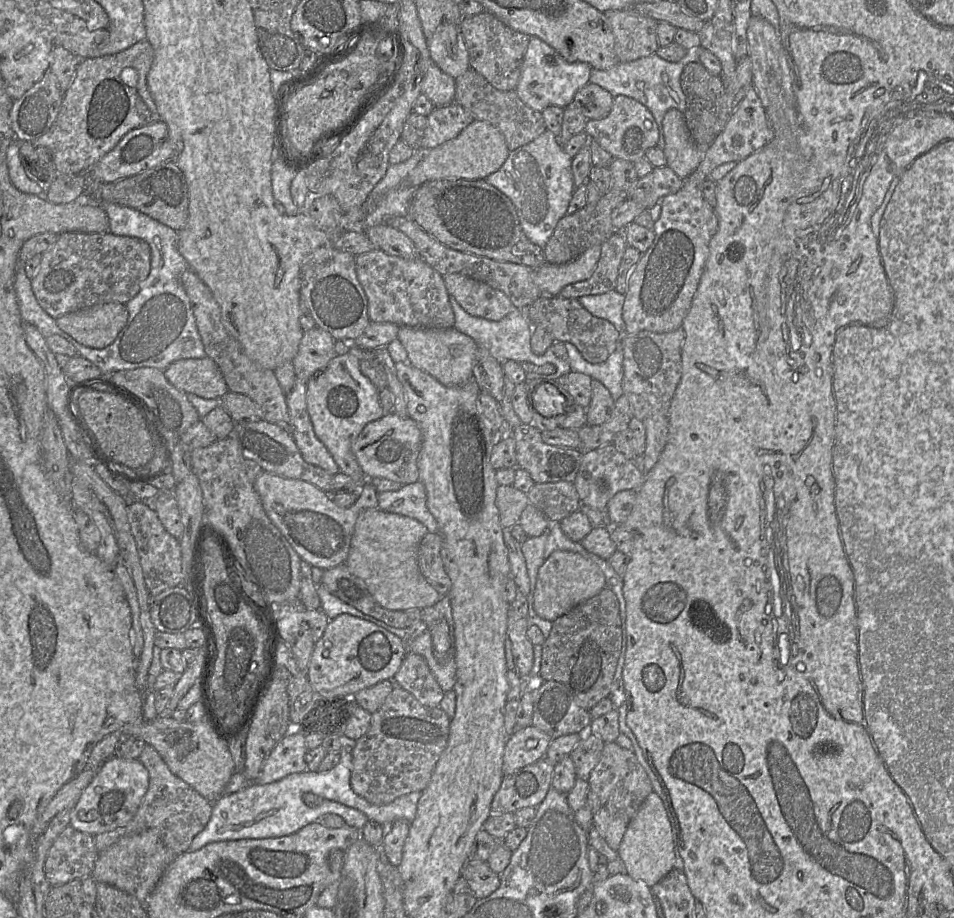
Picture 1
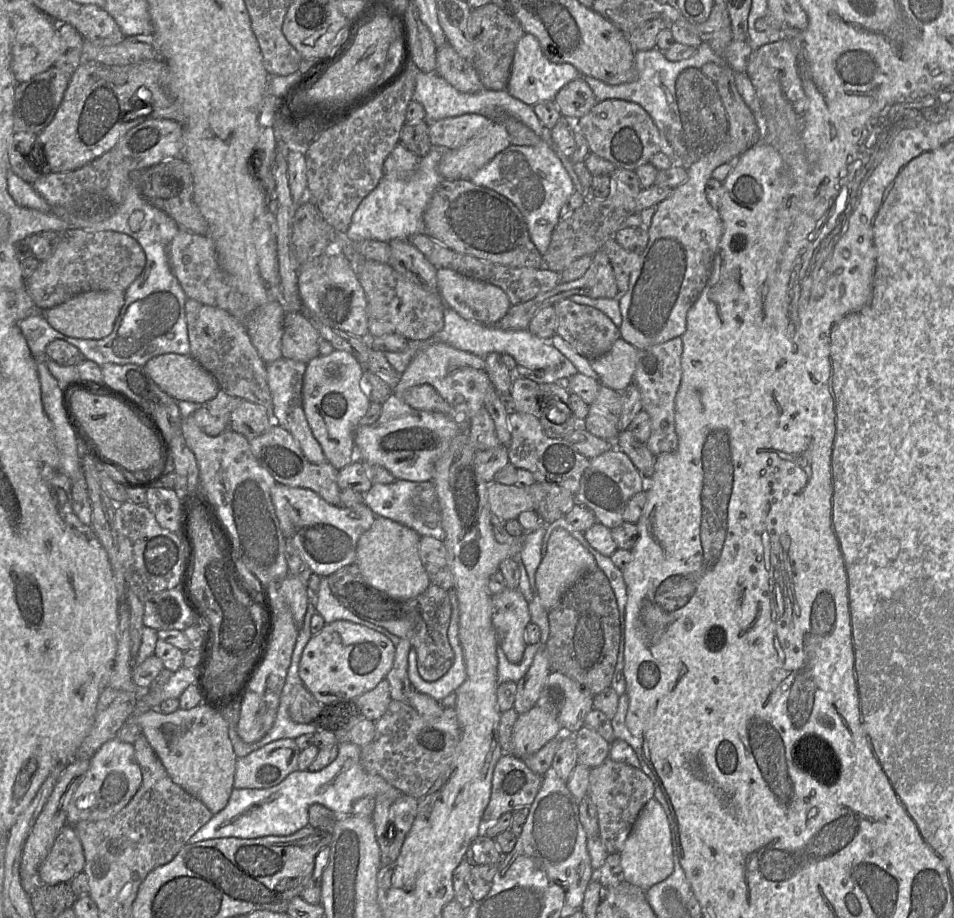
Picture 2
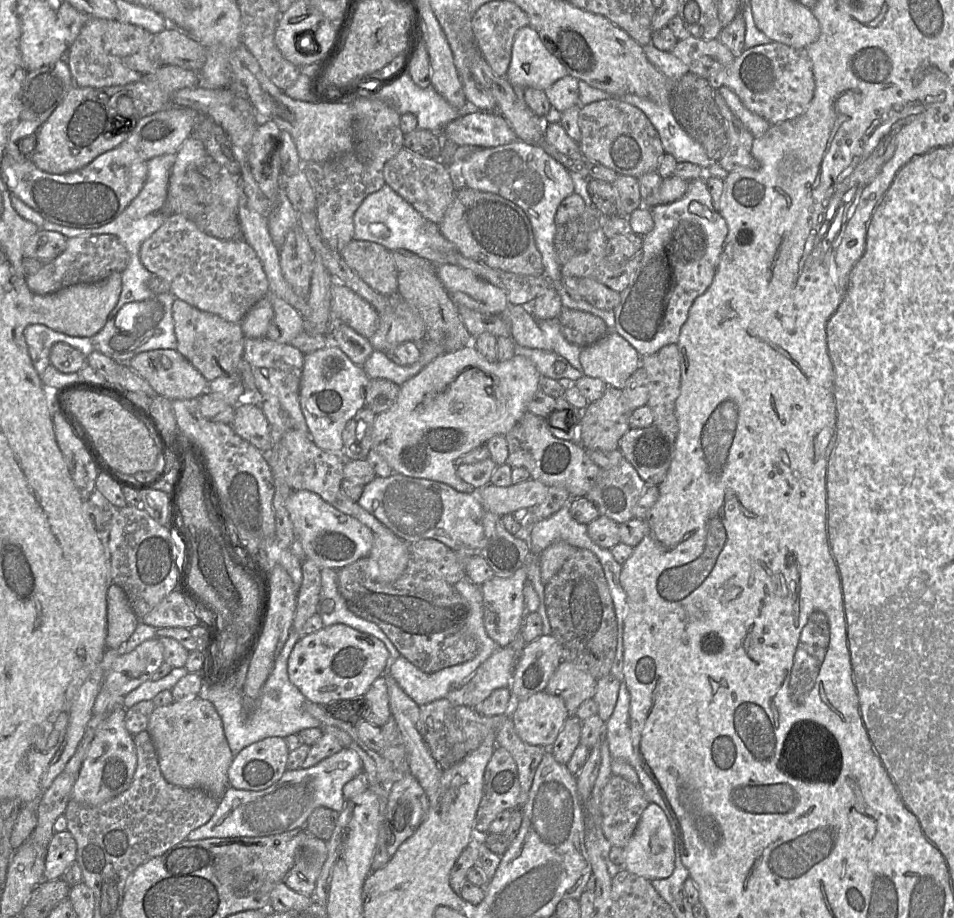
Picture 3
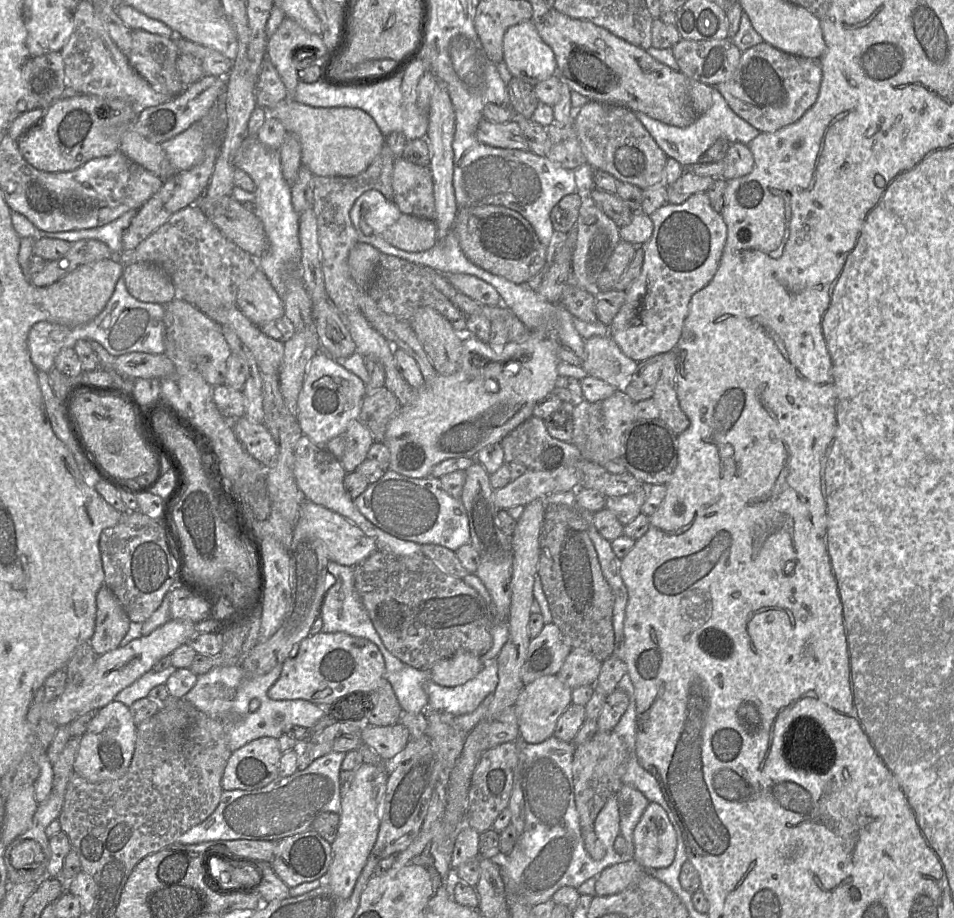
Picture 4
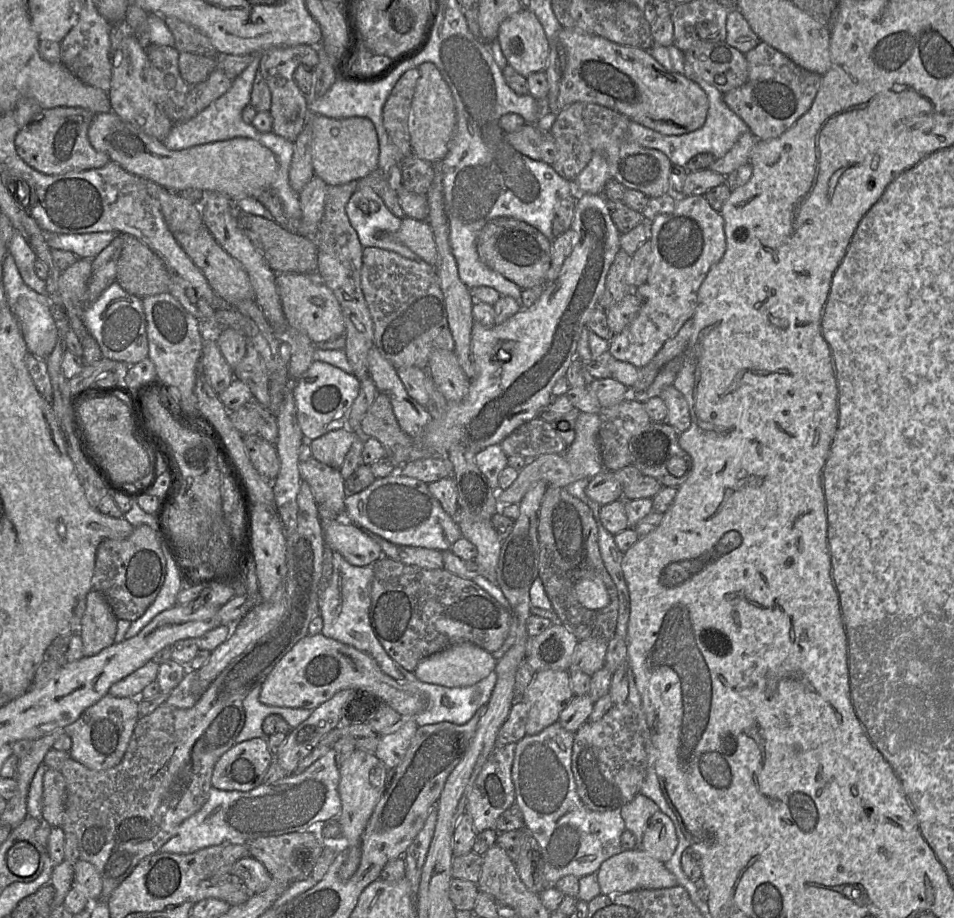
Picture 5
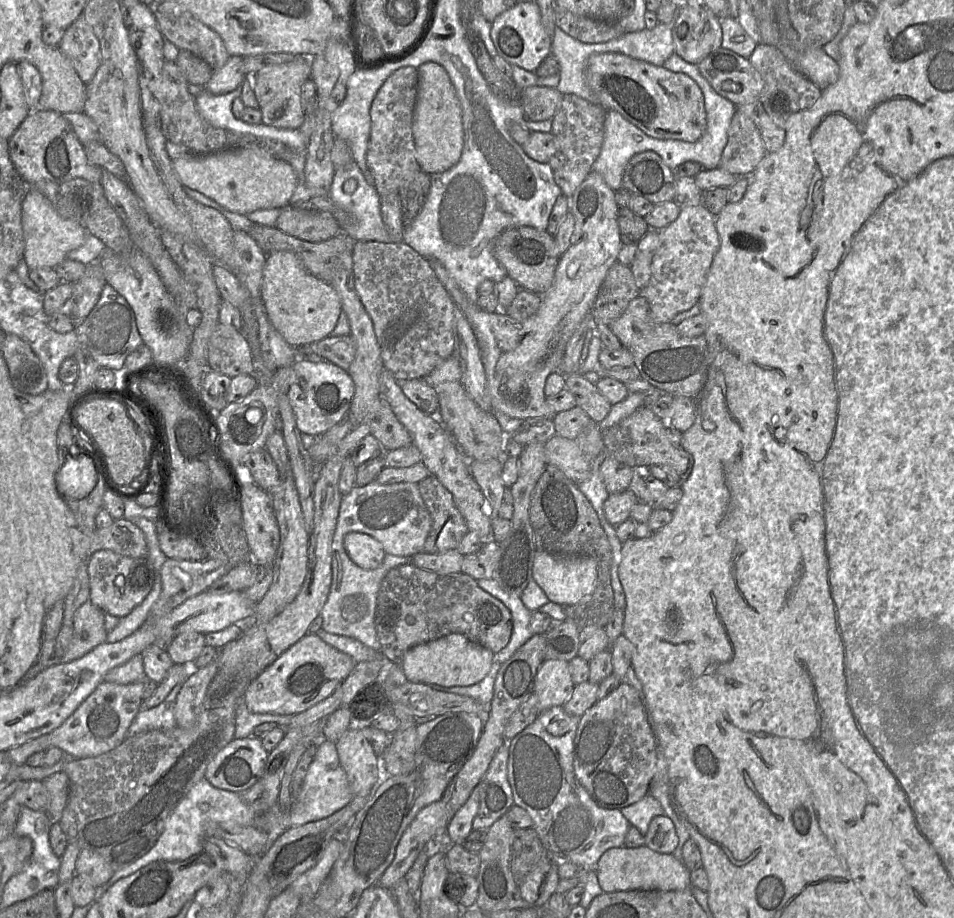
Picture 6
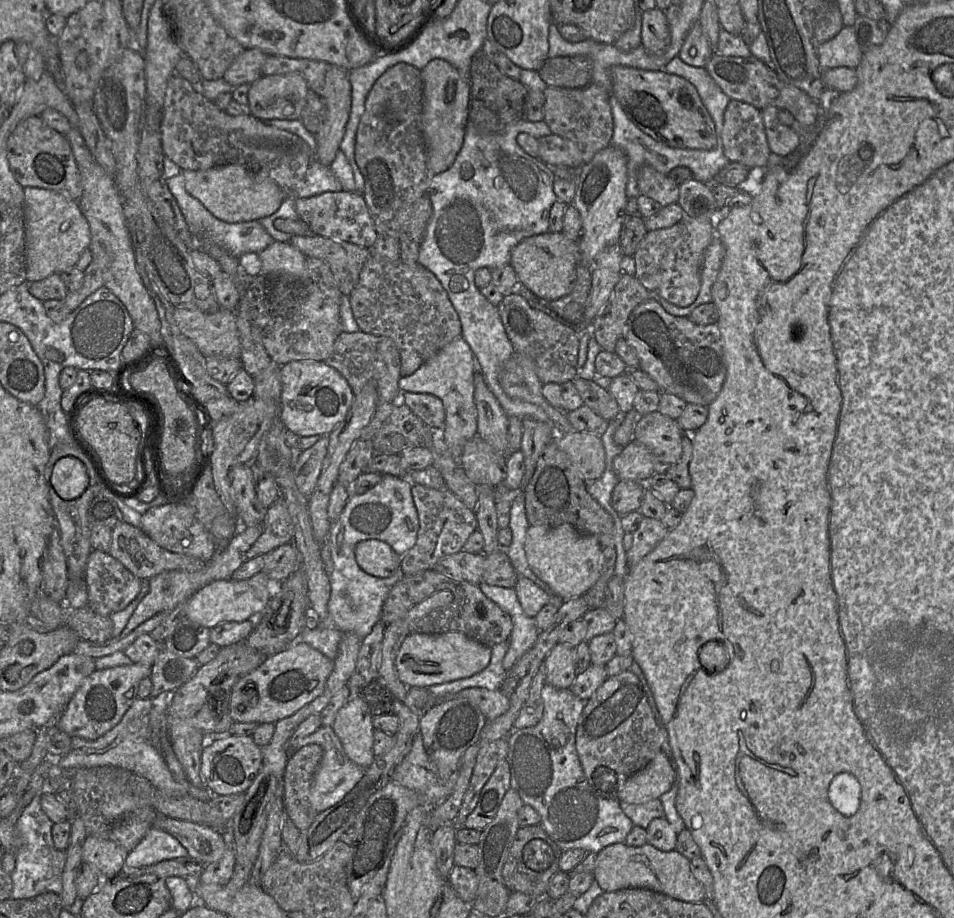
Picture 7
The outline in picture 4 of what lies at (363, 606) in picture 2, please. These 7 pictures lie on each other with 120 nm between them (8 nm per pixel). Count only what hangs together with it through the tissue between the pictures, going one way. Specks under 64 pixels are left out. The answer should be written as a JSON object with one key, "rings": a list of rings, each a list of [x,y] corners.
{"rings":[[[377,550],[353,566],[353,572],[355,589],[376,632],[386,649],[405,665],[430,671],[437,661],[459,652],[482,656],[492,647],[491,627],[496,621],[494,603],[488,605],[476,589],[447,574],[425,555],[400,556]]]}

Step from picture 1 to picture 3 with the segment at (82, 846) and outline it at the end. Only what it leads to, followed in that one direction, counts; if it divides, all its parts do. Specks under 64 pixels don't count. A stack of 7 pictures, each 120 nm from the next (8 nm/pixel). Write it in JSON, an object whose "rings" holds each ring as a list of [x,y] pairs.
{"rings":[[[69,831],[54,833],[47,849],[43,878],[62,878],[66,869],[76,861],[76,853],[77,843]]]}

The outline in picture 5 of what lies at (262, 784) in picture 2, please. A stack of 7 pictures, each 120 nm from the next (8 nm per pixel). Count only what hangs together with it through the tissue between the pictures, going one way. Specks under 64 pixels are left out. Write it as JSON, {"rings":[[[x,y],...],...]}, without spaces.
{"rings":[[[263,738],[236,743],[214,766],[212,786],[225,791],[248,791],[263,784],[274,755]]]}

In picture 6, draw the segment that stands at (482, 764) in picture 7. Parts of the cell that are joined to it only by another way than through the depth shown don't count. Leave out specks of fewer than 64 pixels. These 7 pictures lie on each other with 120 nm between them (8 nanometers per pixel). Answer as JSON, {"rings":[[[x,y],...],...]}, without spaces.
{"rings":[[[478,785],[472,790],[468,800],[456,812],[447,825],[446,843],[460,844],[464,842],[470,832],[473,830],[472,822],[477,814],[480,802],[480,792]]]}

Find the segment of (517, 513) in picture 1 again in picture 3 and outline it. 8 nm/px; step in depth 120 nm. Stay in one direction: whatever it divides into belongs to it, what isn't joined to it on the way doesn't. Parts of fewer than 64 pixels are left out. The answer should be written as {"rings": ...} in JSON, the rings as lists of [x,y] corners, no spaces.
{"rings":[[[530,478],[526,481],[507,487],[492,483],[479,490],[479,499],[485,509],[499,516],[513,514],[521,508],[539,505],[546,498],[549,487],[540,481]]]}

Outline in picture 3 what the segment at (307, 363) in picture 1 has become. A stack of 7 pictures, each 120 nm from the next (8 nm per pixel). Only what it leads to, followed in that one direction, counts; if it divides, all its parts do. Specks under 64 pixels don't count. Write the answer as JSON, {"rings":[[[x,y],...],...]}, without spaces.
{"rings":[[[271,293],[268,297],[274,309],[274,317],[268,326],[266,337],[277,343],[291,344],[293,339],[304,332],[305,319],[281,298]]]}

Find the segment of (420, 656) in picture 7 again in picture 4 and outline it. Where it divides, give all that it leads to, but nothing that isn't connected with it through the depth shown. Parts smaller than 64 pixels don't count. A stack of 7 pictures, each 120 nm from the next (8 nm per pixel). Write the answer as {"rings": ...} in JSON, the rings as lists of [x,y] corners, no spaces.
{"rings":[[[459,652],[450,658],[437,661],[430,668],[430,679],[444,687],[462,685],[483,668],[480,657],[470,652]]]}

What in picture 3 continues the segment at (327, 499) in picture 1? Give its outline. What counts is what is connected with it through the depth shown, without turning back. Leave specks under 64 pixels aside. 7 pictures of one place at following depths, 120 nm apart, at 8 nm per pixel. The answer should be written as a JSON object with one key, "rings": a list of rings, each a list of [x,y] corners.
{"rings":[[[306,490],[293,491],[286,501],[286,509],[305,557],[321,569],[339,570],[368,556],[374,541],[371,529],[356,518],[337,510],[317,494]]]}

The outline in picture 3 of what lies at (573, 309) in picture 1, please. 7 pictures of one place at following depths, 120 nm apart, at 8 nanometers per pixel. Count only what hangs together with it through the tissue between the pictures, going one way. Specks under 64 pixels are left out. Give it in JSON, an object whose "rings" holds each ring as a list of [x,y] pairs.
{"rings":[[[563,308],[558,318],[566,340],[581,348],[596,343],[609,332],[603,319],[588,312]]]}

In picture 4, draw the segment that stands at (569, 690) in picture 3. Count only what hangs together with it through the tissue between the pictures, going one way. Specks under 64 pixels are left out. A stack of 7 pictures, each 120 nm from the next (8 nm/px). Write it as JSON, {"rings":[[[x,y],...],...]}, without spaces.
{"rings":[[[574,648],[556,674],[562,682],[575,689],[584,685],[594,686],[599,677],[602,662],[583,648]]]}

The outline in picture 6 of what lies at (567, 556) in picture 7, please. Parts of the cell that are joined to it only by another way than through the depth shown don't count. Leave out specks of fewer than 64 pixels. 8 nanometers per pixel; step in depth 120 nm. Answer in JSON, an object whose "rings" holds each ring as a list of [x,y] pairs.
{"rings":[[[536,549],[532,579],[541,587],[551,602],[566,606],[587,601],[595,590],[596,578],[597,562],[590,556],[560,557]]]}

